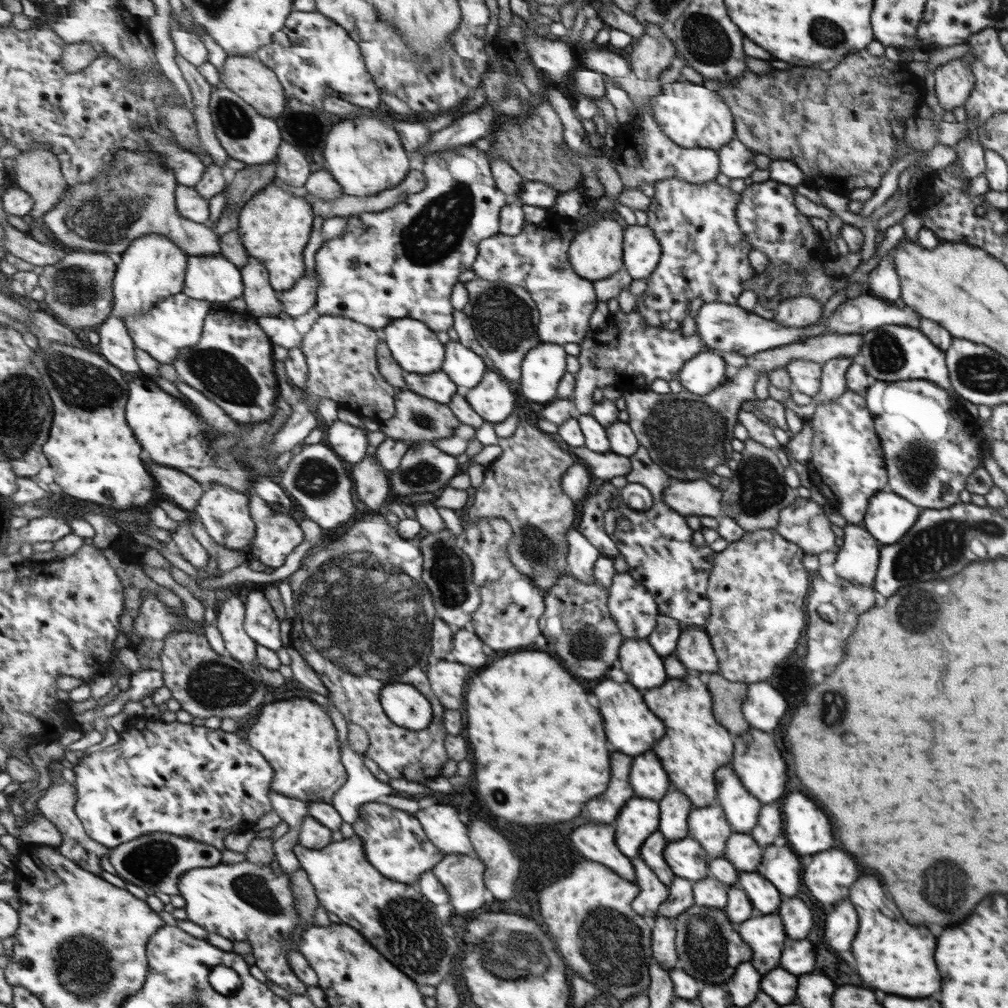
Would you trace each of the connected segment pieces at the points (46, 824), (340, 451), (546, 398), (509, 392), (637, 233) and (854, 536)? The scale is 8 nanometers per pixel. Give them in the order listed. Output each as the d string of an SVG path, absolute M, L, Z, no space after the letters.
M32 813L26 818L26 823L19 829L19 838L24 843L58 847L63 840L61 831L43 814Z
M341 420L329 427L328 442L330 448L351 466L360 463L371 450L366 433Z
M542 342L528 352L518 385L526 399L546 405L558 398L558 388L565 374L565 355L561 344L549 342Z
M493 368L475 388L468 390L466 397L473 410L487 422L505 422L511 414L518 412L514 386Z
M629 225L624 231L624 269L632 280L651 275L661 254L660 241L647 225Z
M847 523L833 556L834 574L853 584L871 586L879 566L880 545L863 525Z

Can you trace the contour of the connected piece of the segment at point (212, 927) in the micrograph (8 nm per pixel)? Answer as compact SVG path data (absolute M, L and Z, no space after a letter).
M249 859L238 863L219 863L211 868L186 872L180 880L181 897L185 900L189 921L208 933L216 933L231 941L250 941L256 966L269 981L292 992L308 994L308 986L295 976L287 962L290 938L297 927L299 914L295 908L292 876L282 868L273 870Z

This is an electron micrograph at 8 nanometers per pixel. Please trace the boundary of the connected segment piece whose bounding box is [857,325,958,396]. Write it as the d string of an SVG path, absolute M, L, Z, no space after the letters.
M889 325L865 332L862 334L862 345L857 354L857 361L863 365L865 372L877 381L937 380L937 385L948 389L953 396L958 396L952 389L947 361L943 358L943 352L935 348L919 329L912 329L907 325Z

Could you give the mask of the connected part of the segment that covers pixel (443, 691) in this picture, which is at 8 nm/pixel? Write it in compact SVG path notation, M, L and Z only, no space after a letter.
M437 660L429 667L433 692L448 709L461 710L465 714L465 686L473 668L463 666L456 660Z

